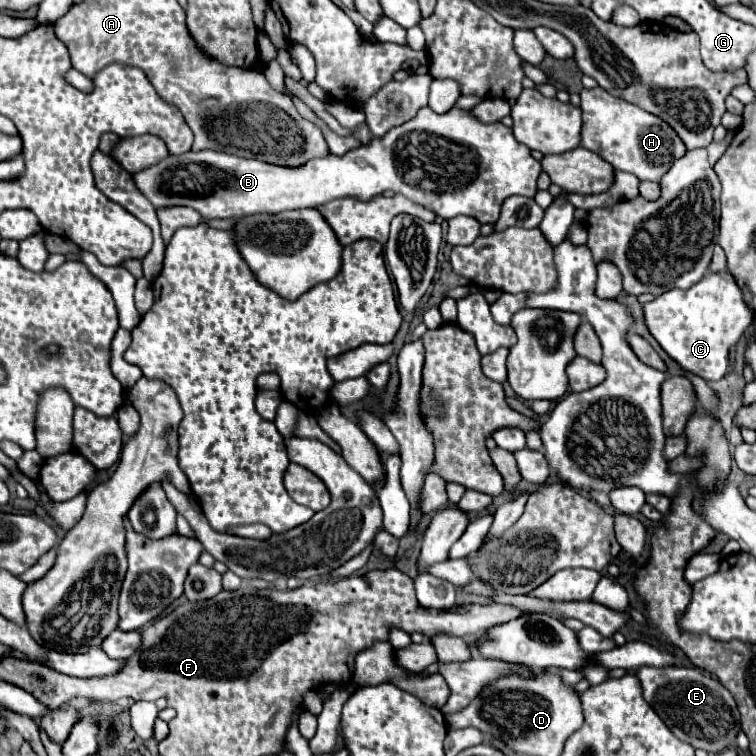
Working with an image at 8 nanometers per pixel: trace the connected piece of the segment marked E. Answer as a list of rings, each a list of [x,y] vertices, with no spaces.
[[[643,666],[637,672],[643,688],[643,698],[657,712],[657,716],[669,726],[669,730],[683,742],[705,752],[721,752],[735,744],[737,732],[741,730],[739,710],[731,692],[717,682],[713,676],[697,668],[667,666],[663,670]]]

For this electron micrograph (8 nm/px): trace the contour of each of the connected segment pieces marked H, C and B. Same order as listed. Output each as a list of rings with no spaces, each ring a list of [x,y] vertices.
[[[583,88],[581,90],[581,110],[583,110],[583,140],[581,146],[603,156],[613,168],[631,172],[639,180],[653,180],[659,178],[671,168],[675,158],[681,158],[687,148],[683,140],[663,122],[661,118],[641,110],[635,104],[623,102],[623,98],[615,98],[607,94],[603,88]]]
[[[729,272],[723,274],[707,274],[701,282],[693,284],[689,290],[669,290],[657,296],[653,302],[643,304],[645,326],[651,336],[659,342],[659,346],[685,370],[701,376],[703,380],[721,380],[729,366],[729,348],[737,344],[741,334],[753,322],[753,312],[743,302],[743,294],[735,284],[735,278]]]
[[[429,106],[421,108],[417,116],[397,128],[393,128],[385,138],[373,138],[369,146],[347,152],[345,156],[315,158],[299,168],[281,168],[261,160],[239,158],[225,152],[201,150],[185,152],[181,156],[169,154],[155,166],[139,170],[133,174],[133,182],[139,192],[155,206],[189,206],[195,208],[203,218],[237,218],[249,214],[279,214],[283,210],[313,208],[335,198],[357,196],[359,200],[369,200],[371,196],[383,194],[385,190],[403,194],[421,206],[433,210],[437,216],[449,220],[459,214],[475,218],[479,224],[495,224],[499,210],[505,198],[509,196],[527,196],[535,198],[537,178],[541,174],[541,164],[531,156],[531,150],[515,140],[513,130],[501,122],[479,122],[469,110],[453,108],[447,114],[435,114]]]

